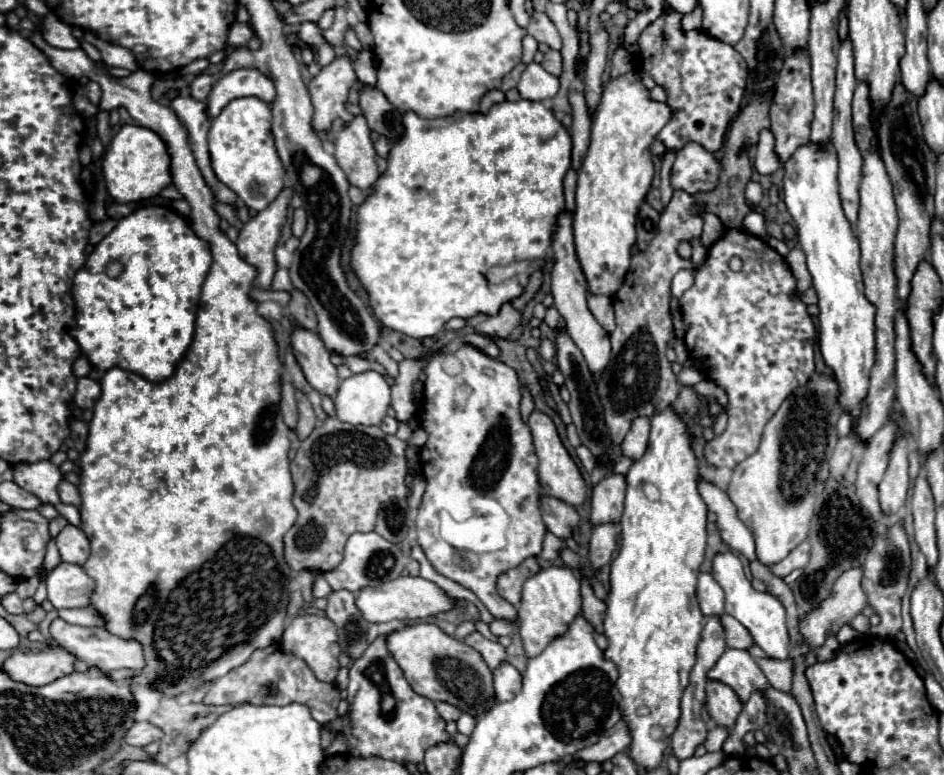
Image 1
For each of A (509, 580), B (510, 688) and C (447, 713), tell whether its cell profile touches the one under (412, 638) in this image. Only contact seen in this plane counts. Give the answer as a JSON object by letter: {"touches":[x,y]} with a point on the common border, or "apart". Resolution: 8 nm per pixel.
{"A":"apart","B":{"touches":[493,685]},"C":{"touches":[450,704]}}

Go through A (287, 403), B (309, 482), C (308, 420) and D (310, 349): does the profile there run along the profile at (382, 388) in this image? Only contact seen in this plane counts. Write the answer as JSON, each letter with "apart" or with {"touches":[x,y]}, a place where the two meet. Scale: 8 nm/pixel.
{"A":"apart","B":{"touches":[354,424]},"C":"apart","D":{"touches":[338,389]}}

